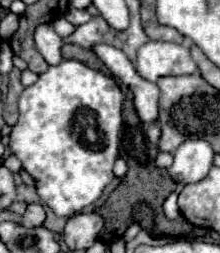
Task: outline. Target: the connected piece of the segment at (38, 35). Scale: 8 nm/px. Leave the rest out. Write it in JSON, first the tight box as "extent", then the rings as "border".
{"extent":[35,24,63,66],"border":[[[43,24],[43,26],[39,26],[35,30],[35,42],[37,42],[37,50],[41,52],[41,56],[45,58],[47,64],[55,66],[55,64],[59,64],[63,60],[61,58],[63,40],[55,34],[51,24]]]}

